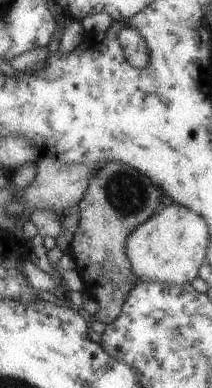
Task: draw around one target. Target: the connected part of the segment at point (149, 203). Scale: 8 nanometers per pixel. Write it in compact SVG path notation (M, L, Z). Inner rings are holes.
M110 161L91 180L83 201L78 205L80 221L75 239L71 242L71 256L84 282L84 290L98 302L95 319L105 326L121 316L131 290L141 281L127 256L127 240L155 215L159 203L165 201L163 194L147 174L129 164Z

